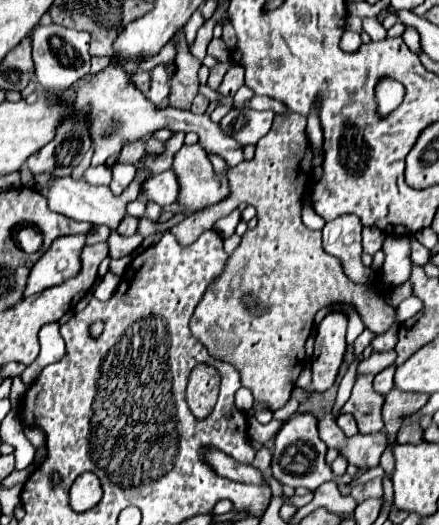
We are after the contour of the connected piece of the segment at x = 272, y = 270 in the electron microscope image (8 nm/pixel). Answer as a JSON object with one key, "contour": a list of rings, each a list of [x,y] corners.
{"contour":[[[288,110],[286,116],[274,118],[274,128],[256,144],[254,160],[242,162],[228,170],[230,196],[220,204],[252,204],[256,208],[257,225],[242,236],[240,246],[228,256],[224,272],[208,286],[190,320],[192,336],[206,346],[212,358],[232,364],[240,372],[242,386],[252,392],[254,402],[262,404],[270,412],[282,408],[292,394],[302,370],[304,344],[320,308],[330,304],[350,304],[360,314],[364,326],[374,334],[382,334],[396,324],[396,310],[384,302],[384,296],[374,290],[374,286],[360,286],[346,280],[338,260],[334,260],[334,256],[326,256],[322,248],[322,232],[308,230],[302,224],[302,194],[312,174],[310,162],[312,150],[306,138],[306,116]]]}

